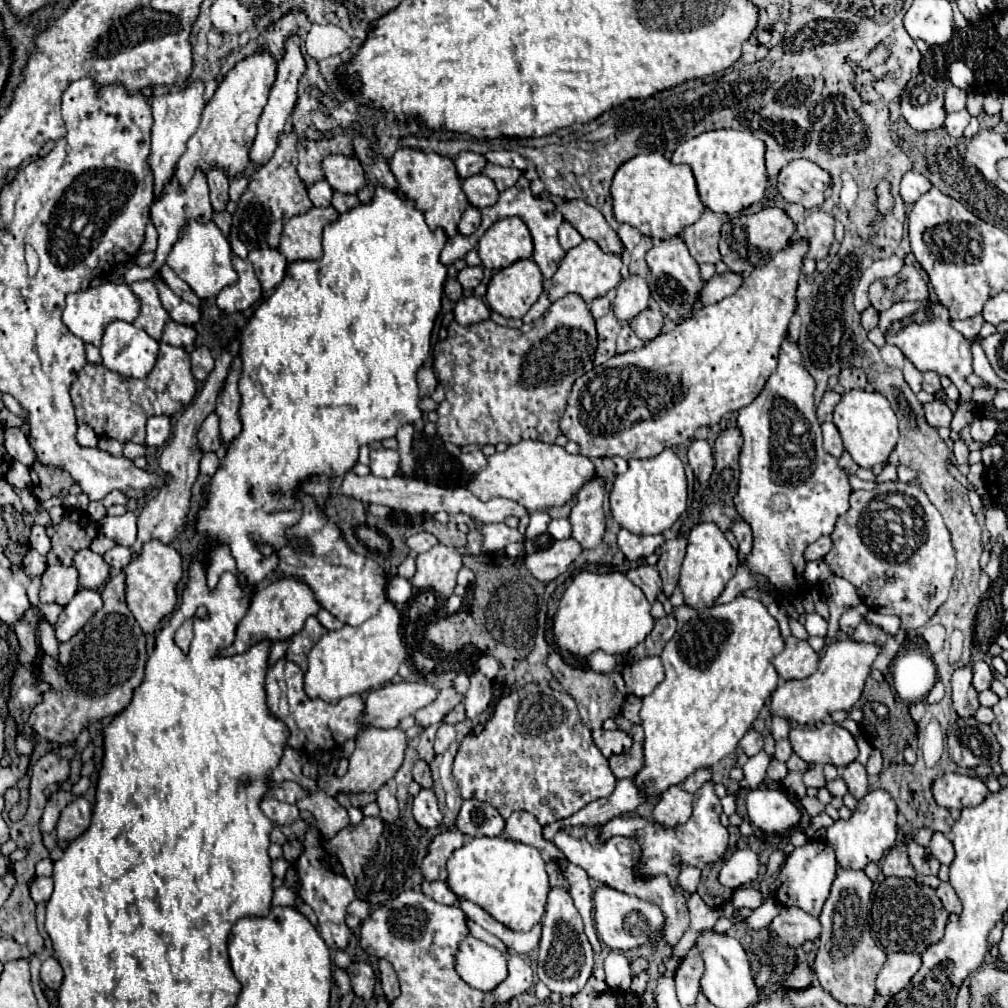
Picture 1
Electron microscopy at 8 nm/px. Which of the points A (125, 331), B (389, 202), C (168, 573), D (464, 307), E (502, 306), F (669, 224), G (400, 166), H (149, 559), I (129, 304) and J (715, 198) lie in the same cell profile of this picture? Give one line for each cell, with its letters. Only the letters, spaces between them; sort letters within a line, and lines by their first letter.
A
B
C H
D
E
F
G
I
J

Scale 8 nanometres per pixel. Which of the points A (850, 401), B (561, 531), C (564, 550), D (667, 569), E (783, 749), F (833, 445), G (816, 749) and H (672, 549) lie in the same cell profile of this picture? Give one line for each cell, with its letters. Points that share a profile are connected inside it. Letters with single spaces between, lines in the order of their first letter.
A
B
C
D H
E
F
G

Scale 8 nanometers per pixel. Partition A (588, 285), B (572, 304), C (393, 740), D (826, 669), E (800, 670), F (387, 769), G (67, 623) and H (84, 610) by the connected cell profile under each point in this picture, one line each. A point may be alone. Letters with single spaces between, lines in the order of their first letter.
A
B
C F
D
E
G H

